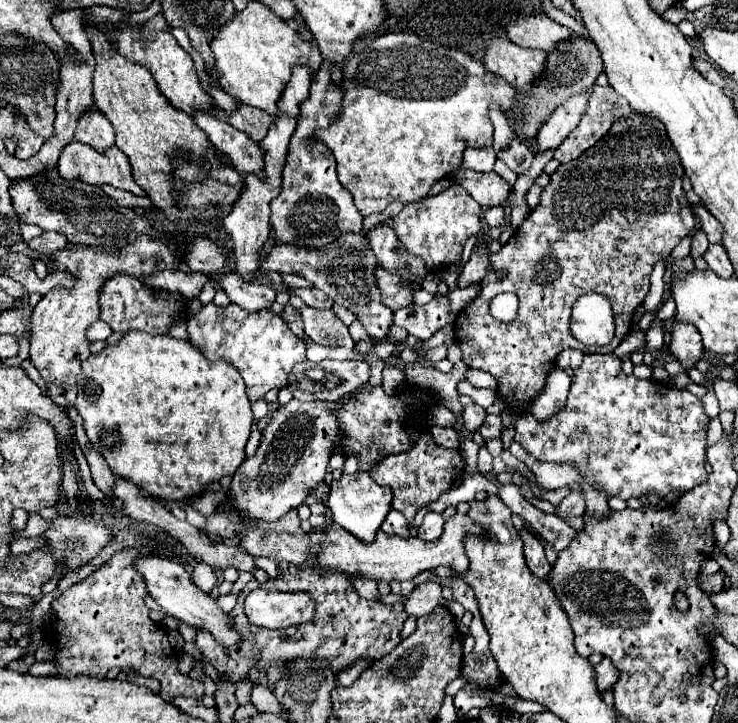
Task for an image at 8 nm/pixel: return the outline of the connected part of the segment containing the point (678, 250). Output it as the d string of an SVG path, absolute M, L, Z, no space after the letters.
M692 233L684 239L684 243L678 243L678 245L674 247L672 255L666 259L666 267L668 267L670 263L674 263L674 259L678 259L678 257L686 257L686 255L690 253L690 237L692 237Z

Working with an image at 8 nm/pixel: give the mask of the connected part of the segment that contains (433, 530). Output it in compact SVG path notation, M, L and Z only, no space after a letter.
M430 511L430 513L424 515L424 521L422 521L422 525L416 529L416 533L418 533L418 537L420 537L422 541L436 541L436 539L440 539L442 529L444 529L444 519L442 519L442 515Z

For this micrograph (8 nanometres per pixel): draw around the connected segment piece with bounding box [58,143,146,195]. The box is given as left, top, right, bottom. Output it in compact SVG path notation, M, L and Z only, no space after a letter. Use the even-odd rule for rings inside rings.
M70 143L62 149L60 153L60 161L58 161L58 171L66 180L88 181L92 185L114 185L118 189L126 189L134 195L146 195L144 189L134 183L132 179L132 169L128 163L128 157L118 149L118 147L110 147L104 153L98 153L94 147L84 145L84 143Z

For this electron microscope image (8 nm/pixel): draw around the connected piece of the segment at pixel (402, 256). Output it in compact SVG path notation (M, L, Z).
M378 223L376 227L372 227L368 231L368 241L376 259L388 271L402 271L410 267L412 275L416 275L418 279L426 275L424 263L420 263L420 259L412 259L412 255L398 249L400 243L396 243L396 235L388 223Z

